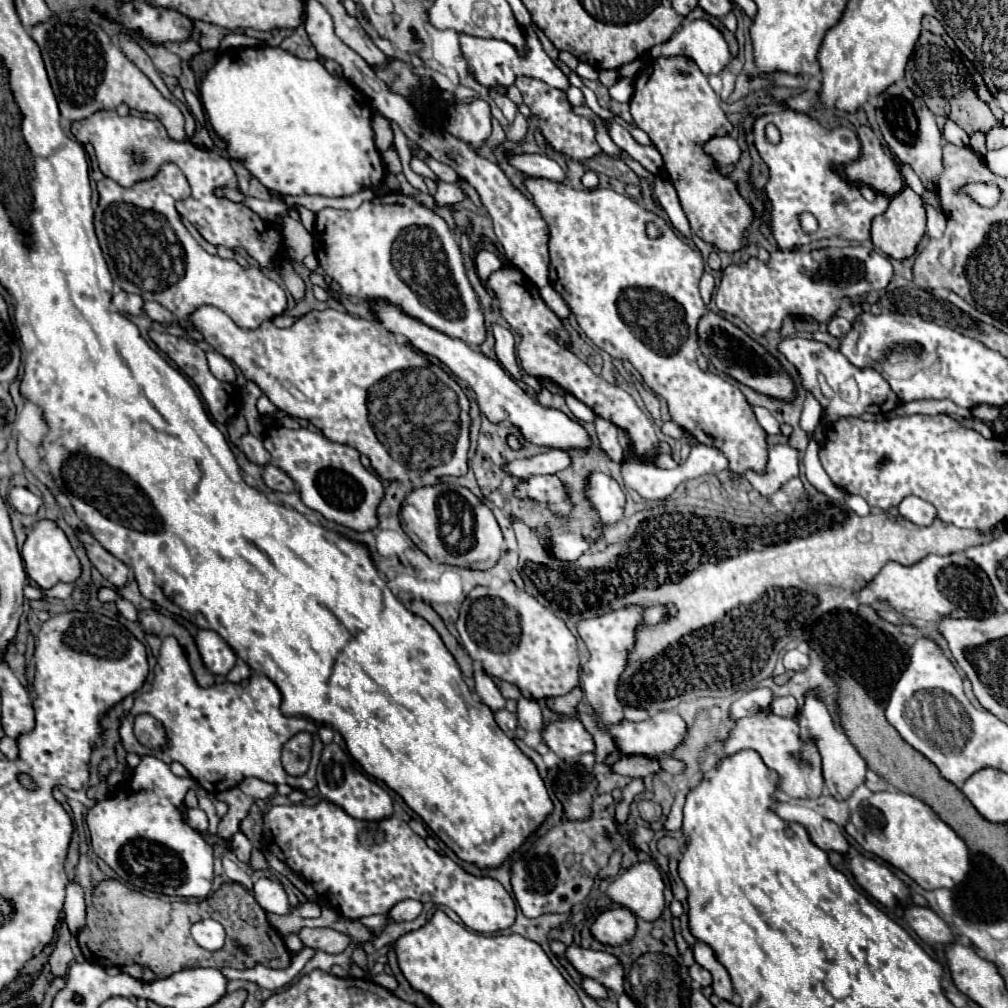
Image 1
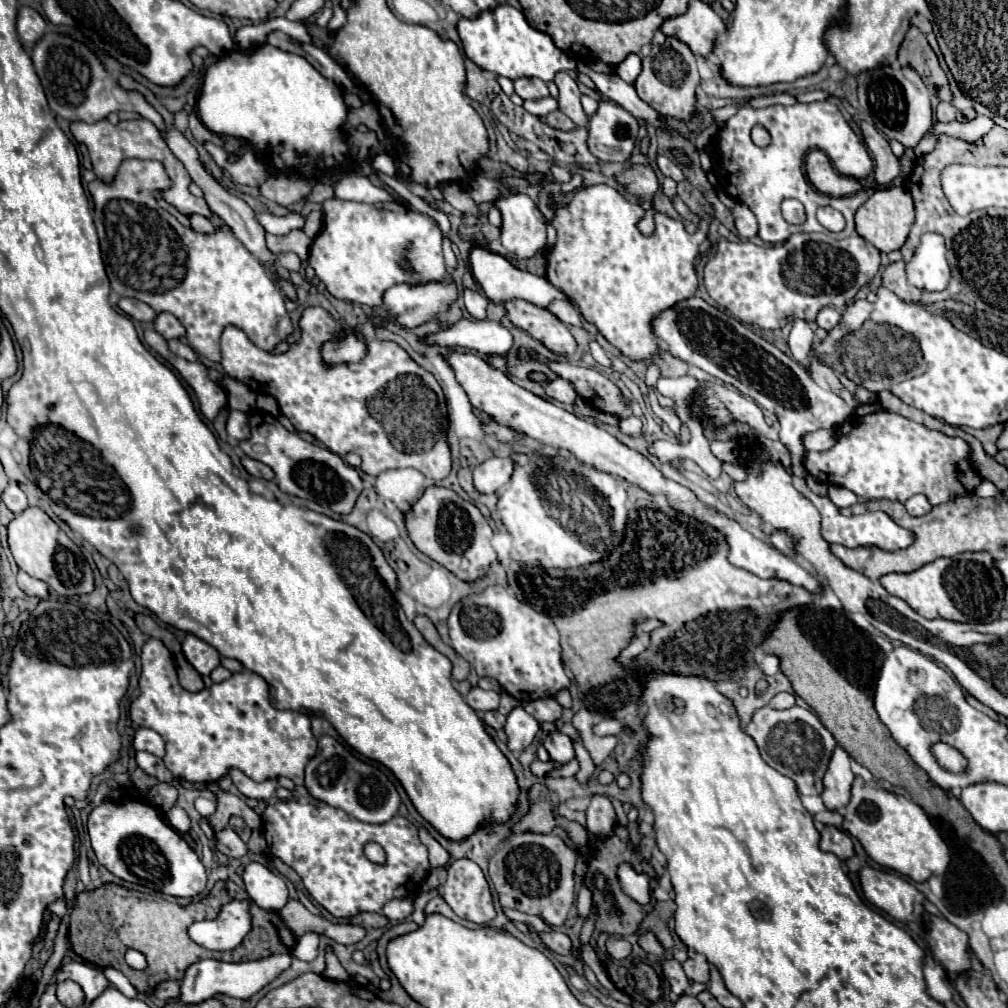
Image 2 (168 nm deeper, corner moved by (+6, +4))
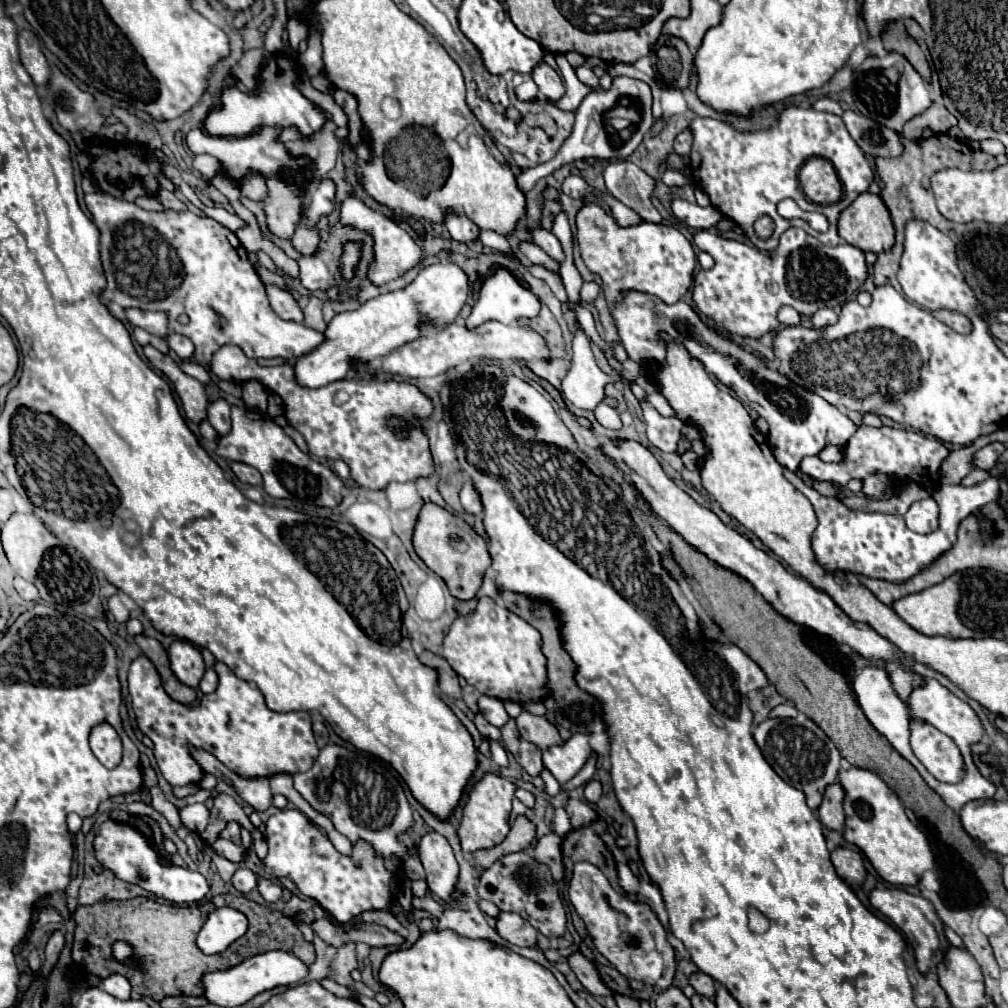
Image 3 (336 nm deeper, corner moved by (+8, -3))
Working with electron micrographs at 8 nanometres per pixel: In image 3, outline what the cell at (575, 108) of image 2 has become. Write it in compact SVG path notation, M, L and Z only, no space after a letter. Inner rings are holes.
M542 62L538 68L534 68L532 80L538 84L542 96L550 96L552 100L560 100L566 94L562 78L546 62Z

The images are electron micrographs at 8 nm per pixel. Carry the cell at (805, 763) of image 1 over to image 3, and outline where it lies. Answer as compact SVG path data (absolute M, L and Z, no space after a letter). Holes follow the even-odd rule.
M804 714L798 718L768 718L754 730L754 740L772 766L772 770L790 786L802 790L806 794L806 804L810 810L818 810L822 802L824 788L838 778L838 760L840 752L834 742L824 734L820 726L816 726Z

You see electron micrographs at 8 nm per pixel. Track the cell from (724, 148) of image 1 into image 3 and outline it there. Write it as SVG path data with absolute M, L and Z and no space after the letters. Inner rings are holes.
M586 66L576 68L576 76L580 78L580 82L584 82L586 86L590 86L592 90L600 90L600 80L598 80L598 76L590 68L586 68Z

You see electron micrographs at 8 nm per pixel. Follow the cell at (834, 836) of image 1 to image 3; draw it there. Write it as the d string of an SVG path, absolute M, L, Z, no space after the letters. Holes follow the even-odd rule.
M838 846L830 854L830 860L832 860L834 868L836 868L836 874L844 882L848 882L848 884L862 884L864 882L866 870L864 870L864 864L862 864L862 856L856 850Z

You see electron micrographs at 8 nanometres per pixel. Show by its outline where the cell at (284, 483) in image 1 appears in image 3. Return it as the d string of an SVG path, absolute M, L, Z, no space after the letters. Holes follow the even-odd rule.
M230 462L230 468L238 476L240 482L246 482L246 484L252 484L252 486L262 486L262 474L256 468L242 464L242 462Z

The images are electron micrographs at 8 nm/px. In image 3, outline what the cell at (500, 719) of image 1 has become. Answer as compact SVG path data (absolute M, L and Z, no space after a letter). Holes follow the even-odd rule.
M476 714L476 716L474 716L474 724L476 724L478 732L480 732L484 738L490 738L490 740L498 740L498 738L500 738L500 730L498 730L496 726L492 726L490 722L486 722L482 714Z

